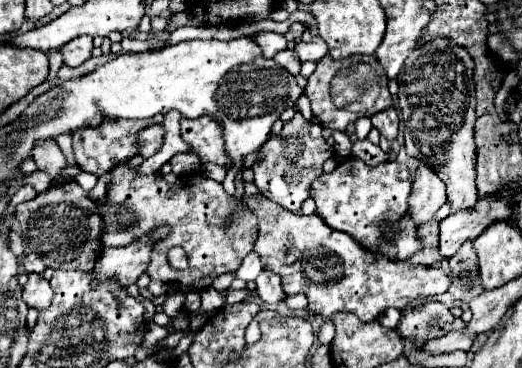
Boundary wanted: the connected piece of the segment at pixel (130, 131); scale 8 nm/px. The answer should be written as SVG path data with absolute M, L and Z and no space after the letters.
M157 115L155 119L147 119L147 123L131 123L127 119L119 119L119 123L101 123L99 127L83 127L79 131L73 131L73 153L77 165L81 165L83 171L95 173L95 175L105 175L119 163L127 163L131 157L137 155L135 139L139 139L139 131L143 127L161 123L163 115Z

